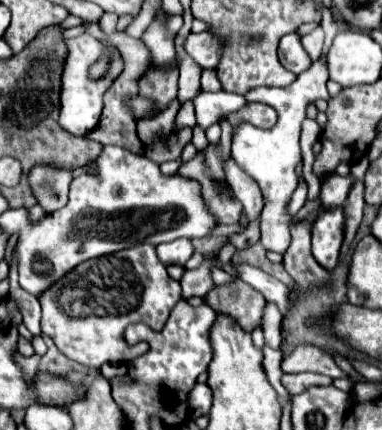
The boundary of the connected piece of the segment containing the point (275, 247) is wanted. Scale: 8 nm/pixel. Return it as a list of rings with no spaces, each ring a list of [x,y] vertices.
[[[319,58],[317,62],[307,68],[307,72],[301,72],[297,80],[287,88],[259,87],[249,91],[245,95],[248,102],[260,102],[269,104],[277,110],[277,124],[271,130],[255,128],[253,124],[237,124],[233,134],[233,160],[237,166],[241,166],[261,188],[265,208],[261,214],[261,244],[271,250],[283,254],[287,250],[287,244],[291,242],[291,220],[293,216],[287,212],[287,204],[297,188],[297,166],[301,164],[301,146],[299,146],[299,134],[301,134],[301,122],[305,120],[305,108],[307,104],[323,98],[329,100],[329,92],[325,88],[329,74],[325,60]]]

